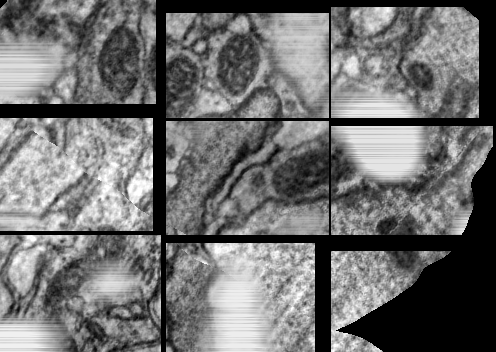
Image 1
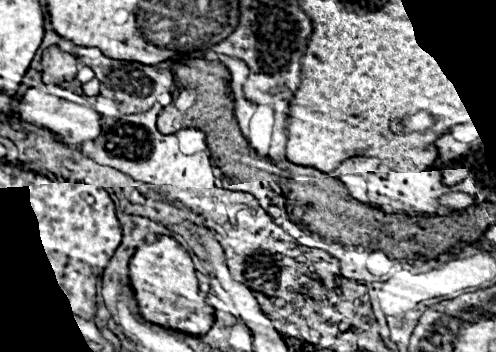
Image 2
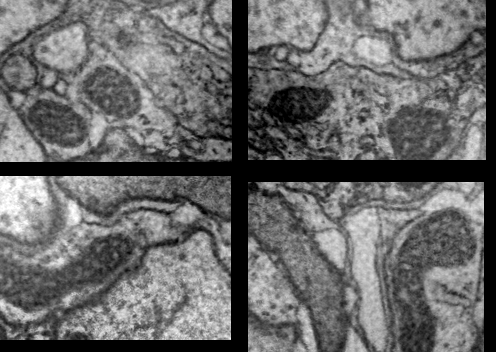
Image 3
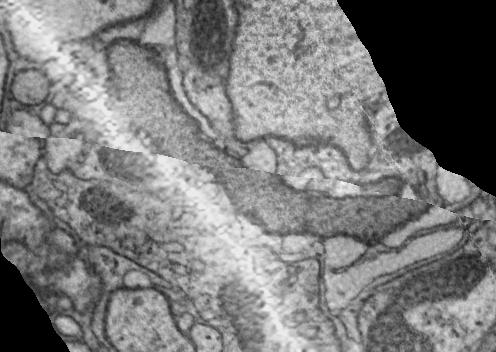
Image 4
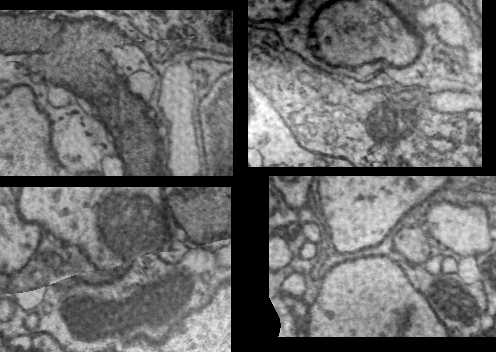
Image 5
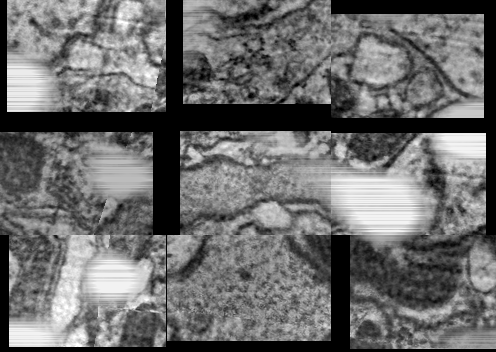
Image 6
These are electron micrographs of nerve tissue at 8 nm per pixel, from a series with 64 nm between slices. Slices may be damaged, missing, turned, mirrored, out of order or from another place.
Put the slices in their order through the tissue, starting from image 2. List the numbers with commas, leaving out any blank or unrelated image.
2, 5, 6, 3, 4, 1

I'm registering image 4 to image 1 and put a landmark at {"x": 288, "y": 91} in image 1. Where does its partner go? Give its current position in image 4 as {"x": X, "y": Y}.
{"x": 111, "y": 26}

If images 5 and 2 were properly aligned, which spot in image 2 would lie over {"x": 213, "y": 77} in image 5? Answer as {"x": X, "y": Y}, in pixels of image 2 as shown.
{"x": 403, "y": 333}

